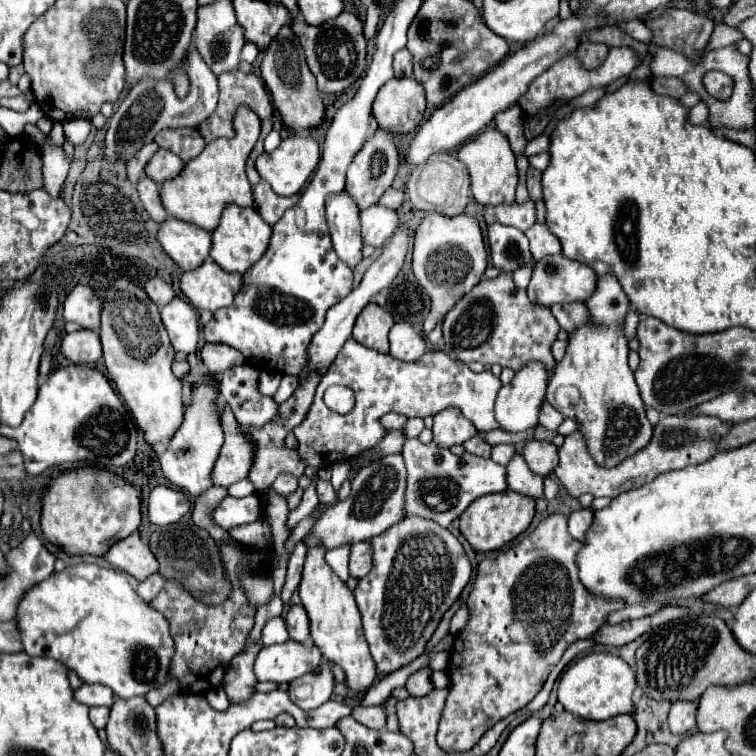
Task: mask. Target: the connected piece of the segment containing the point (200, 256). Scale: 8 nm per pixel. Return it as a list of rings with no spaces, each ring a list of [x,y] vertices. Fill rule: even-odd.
[[[178,218],[164,220],[156,238],[164,252],[174,258],[182,270],[198,268],[210,252],[210,232]]]

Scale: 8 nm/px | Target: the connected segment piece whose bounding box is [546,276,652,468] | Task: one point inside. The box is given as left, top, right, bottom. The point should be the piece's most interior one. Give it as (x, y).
(592, 384)

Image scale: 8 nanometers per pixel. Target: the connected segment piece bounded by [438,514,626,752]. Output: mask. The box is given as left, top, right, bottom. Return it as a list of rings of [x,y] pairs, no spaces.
[[[552,514],[524,540],[498,554],[498,558],[486,558],[478,564],[478,580],[468,598],[472,618],[456,636],[450,654],[450,694],[438,728],[438,746],[444,752],[470,750],[496,722],[524,708],[538,694],[564,650],[580,638],[592,638],[594,632],[606,624],[610,612],[626,606],[626,602],[592,598],[592,594],[584,590],[576,570],[576,554],[580,552],[580,546],[582,542],[568,534],[568,516]]]

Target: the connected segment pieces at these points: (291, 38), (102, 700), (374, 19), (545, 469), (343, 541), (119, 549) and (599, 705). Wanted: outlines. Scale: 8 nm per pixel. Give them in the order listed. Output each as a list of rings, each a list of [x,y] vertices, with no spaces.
[[[284,26],[284,30],[280,30],[280,34],[270,42],[268,50],[264,50],[260,70],[262,70],[262,80],[272,94],[274,106],[276,106],[278,114],[282,116],[284,126],[288,126],[292,130],[300,130],[300,128],[314,128],[322,122],[324,104],[322,104],[320,92],[316,88],[316,78],[308,70],[300,40],[296,38],[296,34],[292,32],[290,26]]]
[[[82,684],[78,690],[74,690],[74,696],[78,698],[80,704],[88,704],[90,708],[94,708],[94,706],[112,706],[114,704],[114,694],[106,686]]]
[[[370,2],[368,10],[366,10],[366,20],[364,20],[364,36],[368,42],[372,42],[376,38],[378,22],[380,22],[380,8],[376,2]]]
[[[528,440],[522,448],[522,458],[526,460],[528,468],[536,472],[538,476],[548,476],[556,464],[558,464],[558,448],[550,442],[538,442],[538,440]]]
[[[400,454],[384,456],[382,460],[372,462],[370,466],[362,468],[352,480],[350,496],[326,508],[326,512],[316,520],[312,530],[302,540],[304,546],[306,548],[324,546],[326,550],[332,550],[336,546],[354,546],[356,542],[382,534],[396,522],[404,520],[406,518],[404,514],[404,490],[406,490],[404,474],[406,474],[406,468],[404,468],[404,460]]]
[[[138,532],[130,534],[130,538],[122,538],[120,542],[114,542],[104,558],[112,566],[132,574],[140,582],[158,570],[158,562],[154,554],[150,552],[148,544],[140,540]]]
[[[592,652],[570,664],[562,674],[558,682],[558,702],[566,712],[572,712],[584,720],[606,720],[616,714],[630,714],[634,688],[634,670],[620,656]]]

